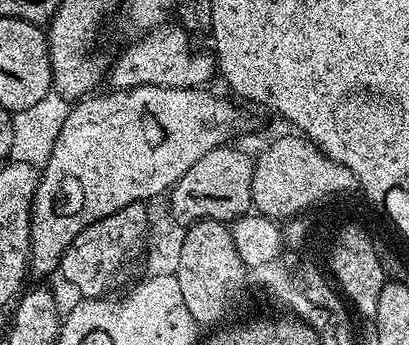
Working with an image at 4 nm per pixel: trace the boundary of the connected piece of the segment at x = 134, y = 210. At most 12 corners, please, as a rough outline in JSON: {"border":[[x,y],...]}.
{"border":[[133,203],[69,243],[58,272],[84,298],[118,283],[147,229]]}

